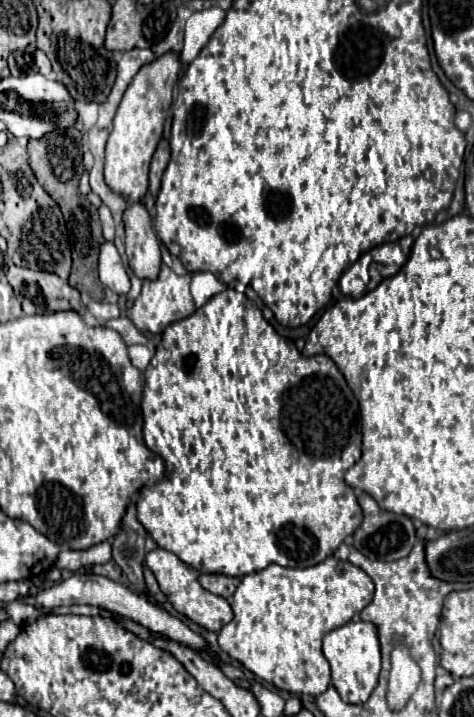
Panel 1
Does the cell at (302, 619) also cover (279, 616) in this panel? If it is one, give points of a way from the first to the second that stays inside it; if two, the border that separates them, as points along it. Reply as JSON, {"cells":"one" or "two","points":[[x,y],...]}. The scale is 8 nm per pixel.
{"cells":"one","points":[[292,621]]}

